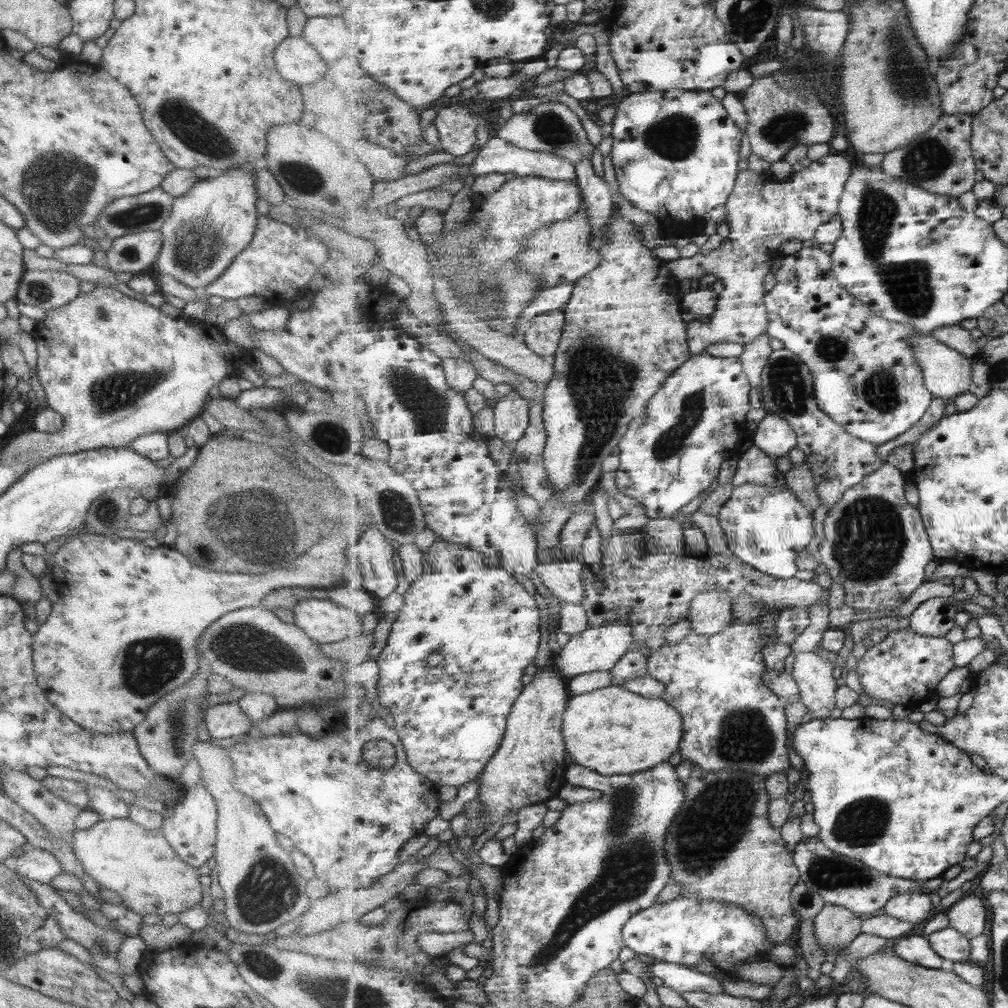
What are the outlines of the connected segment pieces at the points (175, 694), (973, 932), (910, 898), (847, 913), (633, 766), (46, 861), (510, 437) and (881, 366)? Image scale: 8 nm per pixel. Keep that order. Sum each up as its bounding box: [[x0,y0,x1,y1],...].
[[132,658,213,775],[946,892,987,941],[882,891,936,924],[813,903,864,958],[563,686,685,776],[13,847,61,884],[494,392,531,442],[766,247,935,444]]

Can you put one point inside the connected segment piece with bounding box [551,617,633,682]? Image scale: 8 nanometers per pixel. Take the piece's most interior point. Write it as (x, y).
(600, 648)

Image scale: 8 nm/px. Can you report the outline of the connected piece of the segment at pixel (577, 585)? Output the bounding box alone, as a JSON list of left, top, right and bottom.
[535,551,586,605]

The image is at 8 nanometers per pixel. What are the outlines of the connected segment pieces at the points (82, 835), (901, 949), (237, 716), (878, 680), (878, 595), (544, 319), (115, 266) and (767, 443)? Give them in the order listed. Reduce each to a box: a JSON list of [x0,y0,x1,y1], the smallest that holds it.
[[70,818,206,916],[892,935,943,969],[204,703,252,739],[856,626,955,705],[814,462,934,618],[524,310,566,360],[104,230,162,274],[752,411,797,460]]

